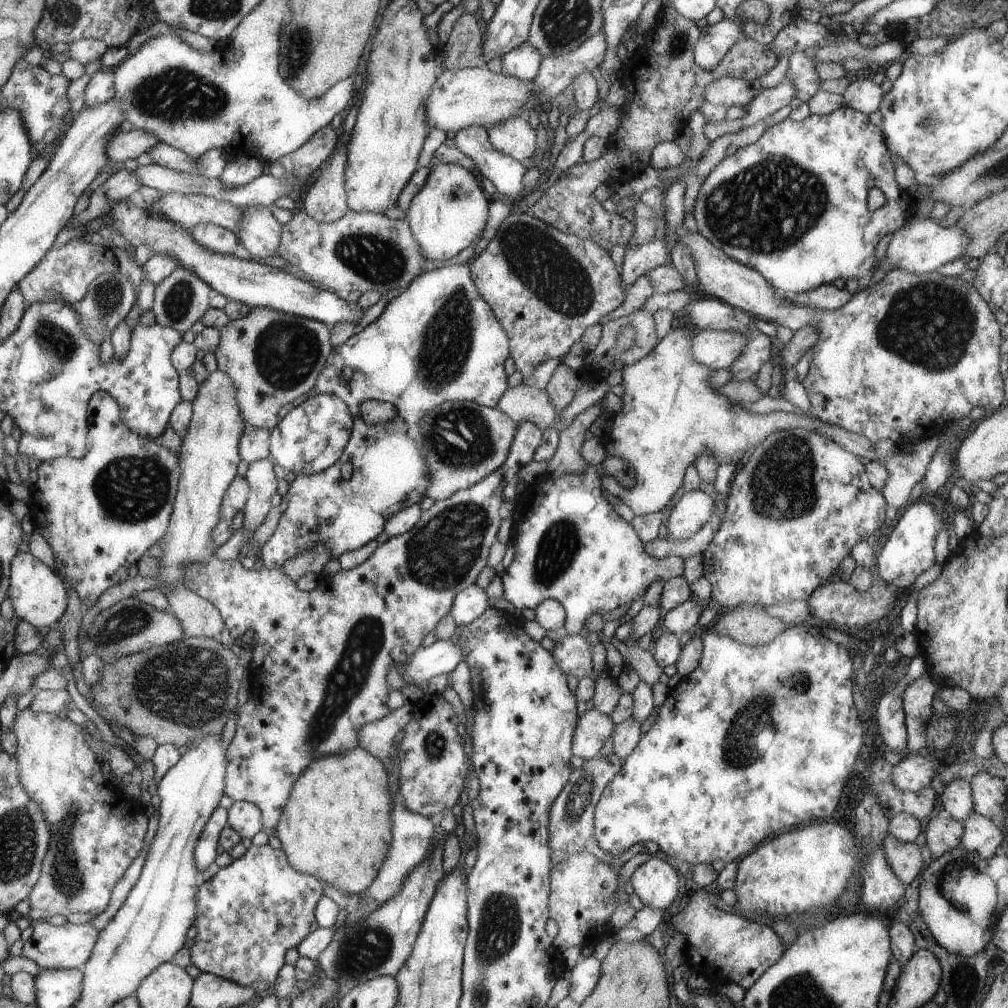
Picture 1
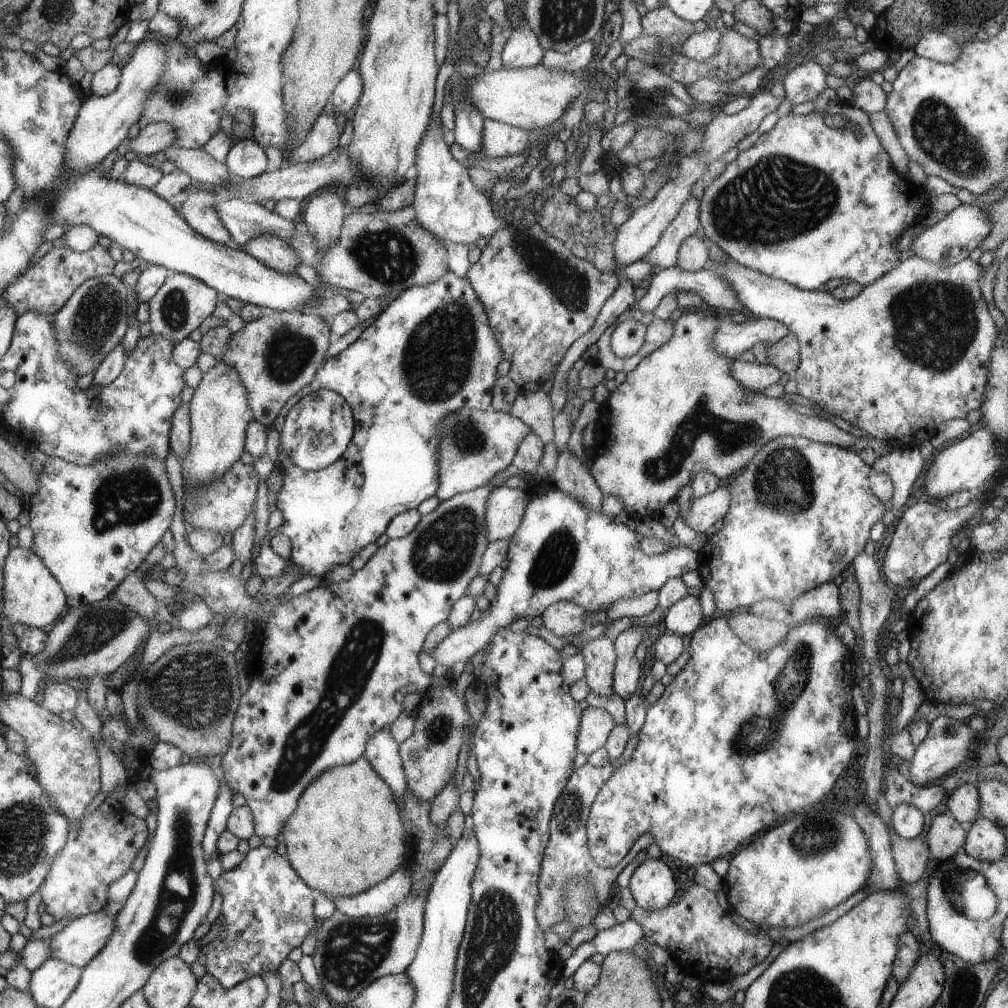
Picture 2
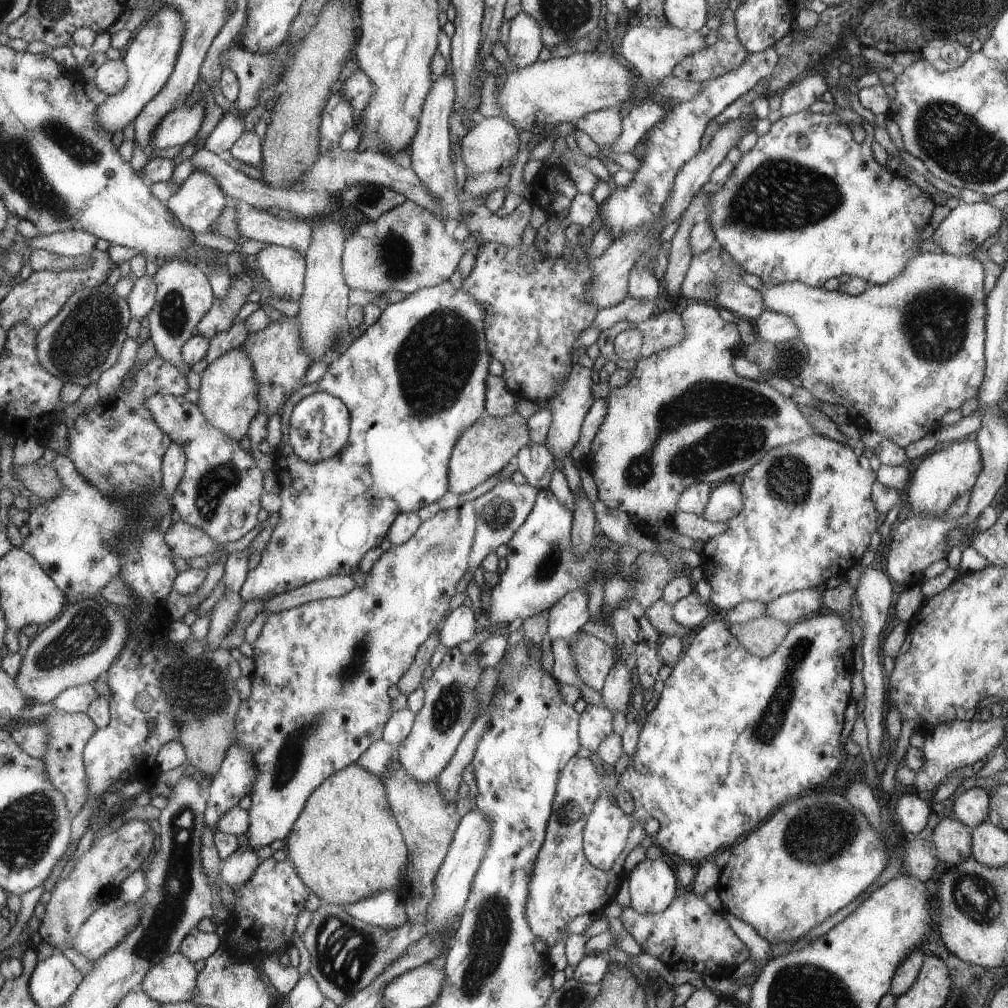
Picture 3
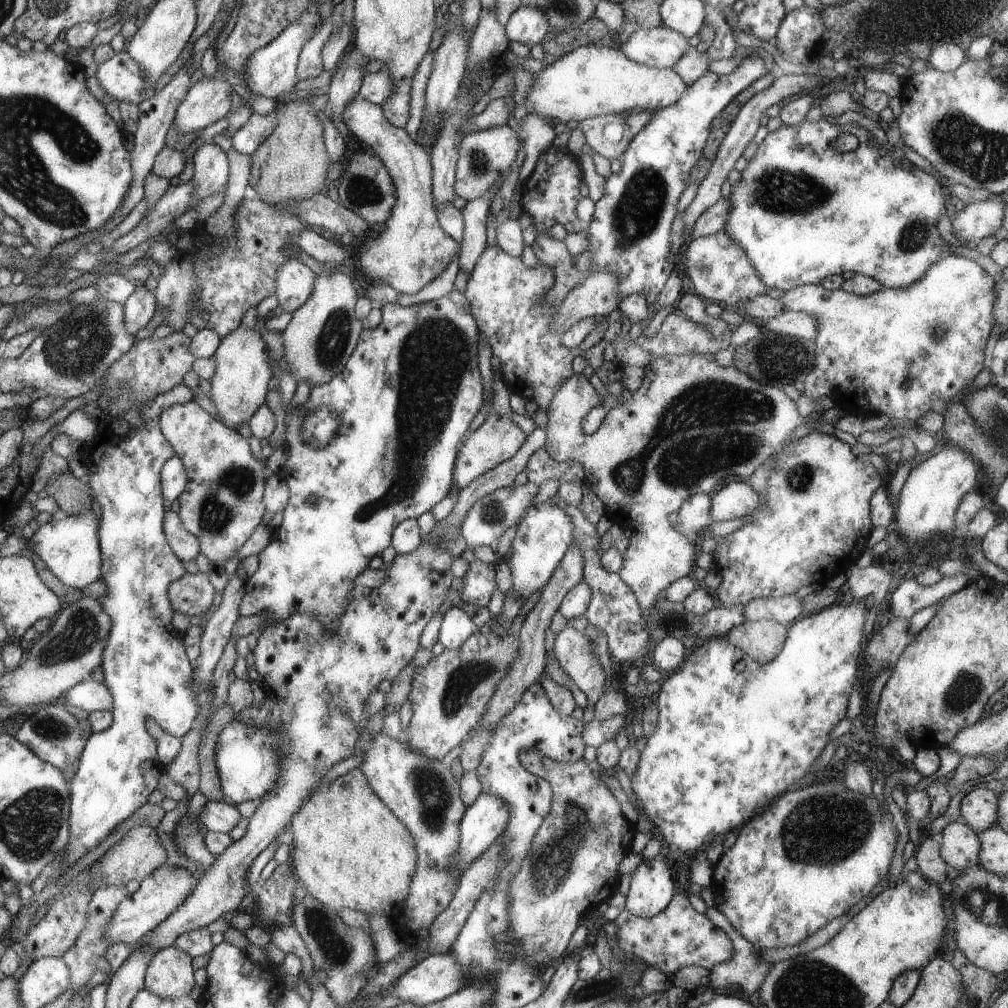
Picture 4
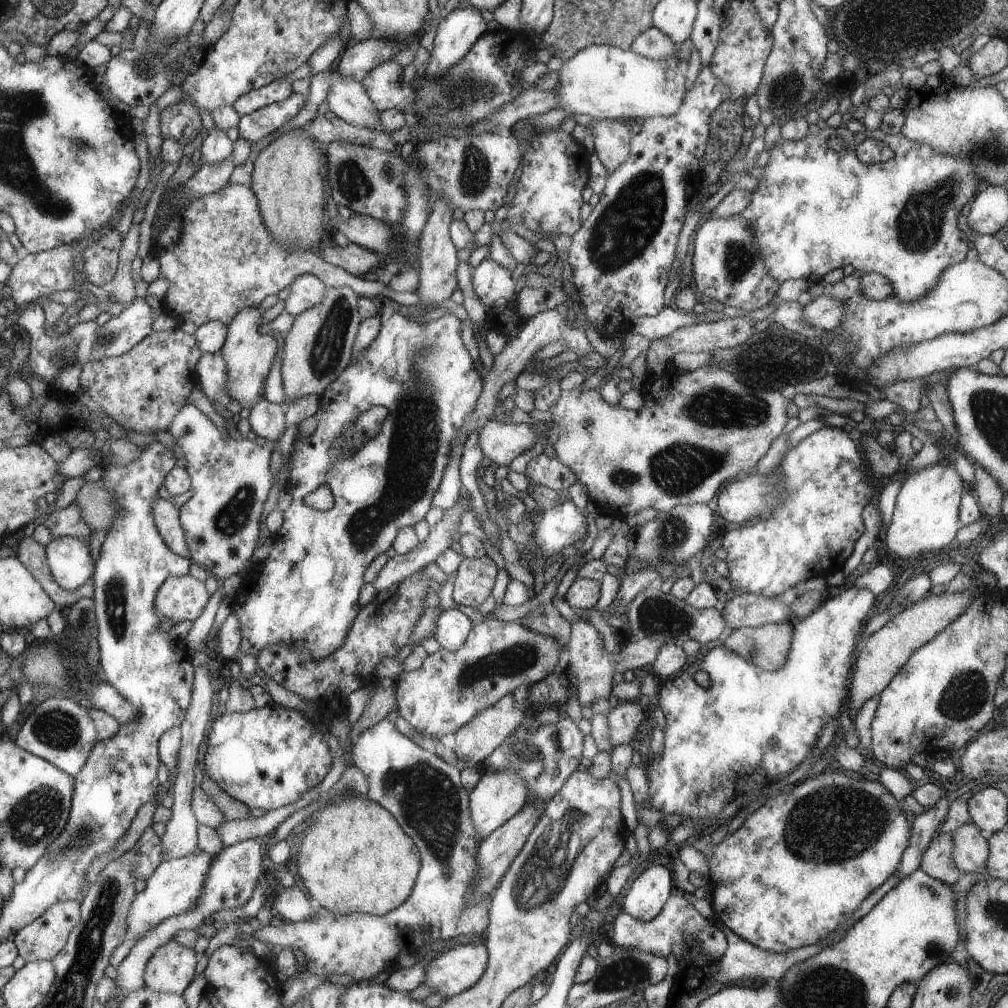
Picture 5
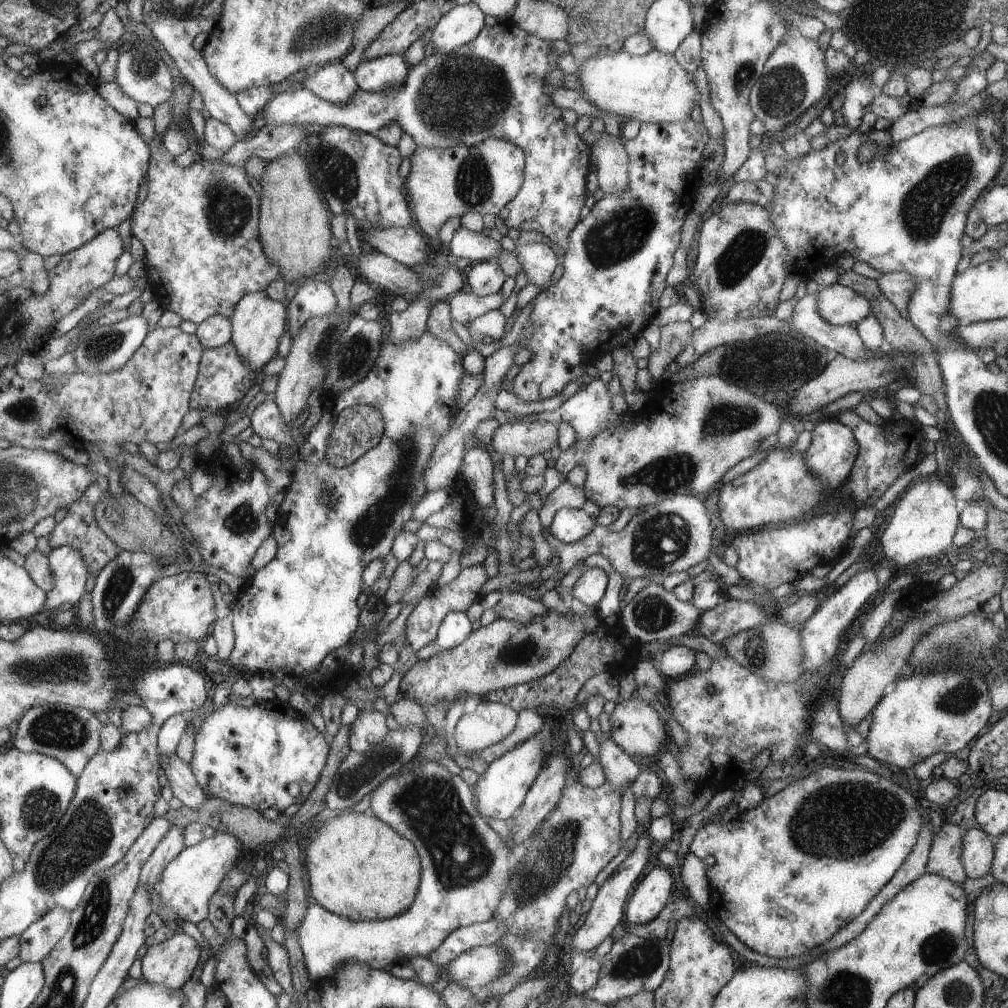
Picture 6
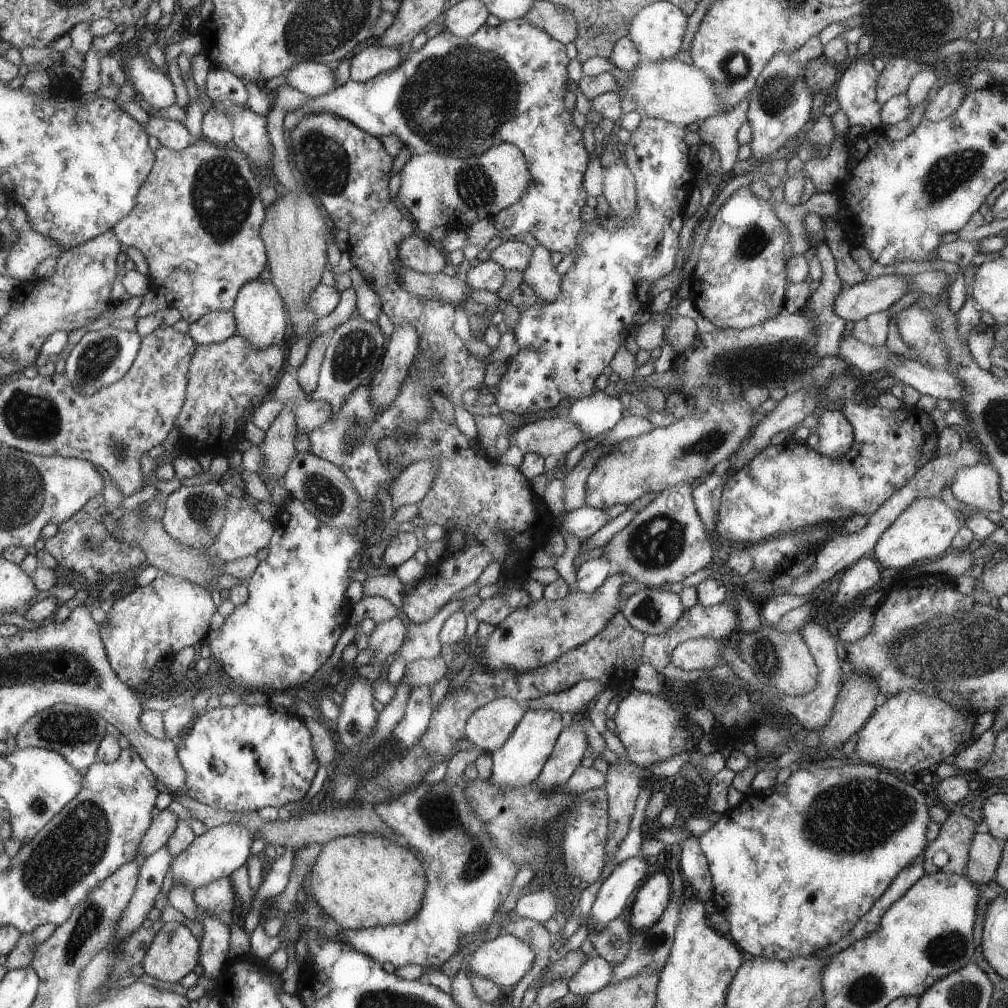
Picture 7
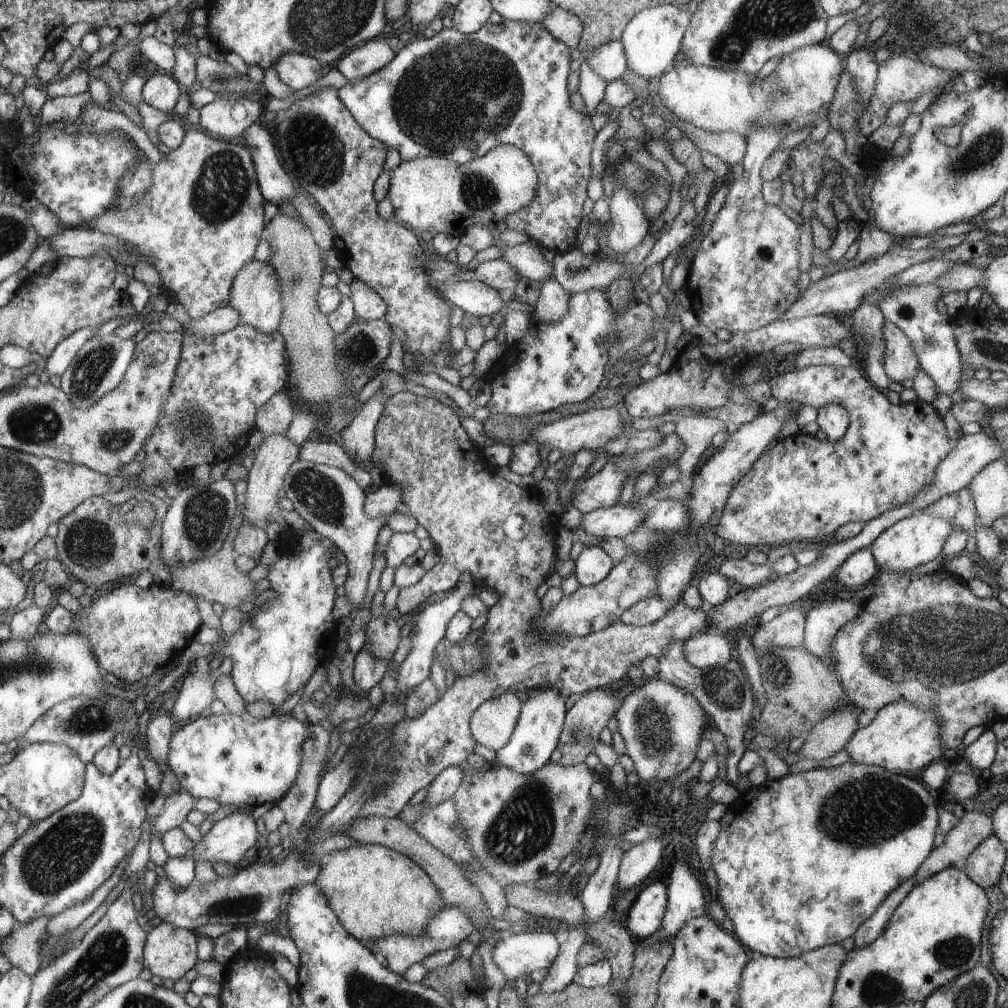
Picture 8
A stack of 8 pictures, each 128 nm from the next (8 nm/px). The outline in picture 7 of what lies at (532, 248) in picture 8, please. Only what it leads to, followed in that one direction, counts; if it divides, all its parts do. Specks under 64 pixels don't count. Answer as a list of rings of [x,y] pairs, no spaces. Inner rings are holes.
[[[502,239],[491,243],[483,250],[488,250],[491,260],[500,264],[502,268],[522,273],[528,268],[533,249],[521,239]]]

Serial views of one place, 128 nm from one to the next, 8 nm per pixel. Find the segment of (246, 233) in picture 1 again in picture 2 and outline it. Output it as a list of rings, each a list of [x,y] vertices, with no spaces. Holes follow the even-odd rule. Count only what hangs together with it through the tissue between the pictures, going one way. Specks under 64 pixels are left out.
[[[260,235],[248,241],[245,251],[257,257],[262,264],[287,275],[298,275],[296,267],[302,264],[292,245],[272,235]]]

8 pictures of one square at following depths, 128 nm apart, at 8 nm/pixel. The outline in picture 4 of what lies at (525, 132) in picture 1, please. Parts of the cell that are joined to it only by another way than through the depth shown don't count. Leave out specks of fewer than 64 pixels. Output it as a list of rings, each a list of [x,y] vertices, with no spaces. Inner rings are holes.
[[[508,126],[486,128],[486,130],[478,130],[478,132],[464,135],[460,146],[458,146],[460,154],[456,166],[455,194],[467,202],[474,198],[480,198],[510,170],[512,162],[516,160],[518,150],[520,150],[518,136]]]

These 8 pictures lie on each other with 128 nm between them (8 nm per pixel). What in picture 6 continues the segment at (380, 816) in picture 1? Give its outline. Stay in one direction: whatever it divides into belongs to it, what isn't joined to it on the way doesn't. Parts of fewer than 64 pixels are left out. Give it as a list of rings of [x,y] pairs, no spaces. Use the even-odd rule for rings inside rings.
[[[346,809],[336,817],[324,816],[310,834],[305,867],[310,899],[329,912],[350,920],[392,919],[408,910],[421,884],[417,846],[369,812]]]

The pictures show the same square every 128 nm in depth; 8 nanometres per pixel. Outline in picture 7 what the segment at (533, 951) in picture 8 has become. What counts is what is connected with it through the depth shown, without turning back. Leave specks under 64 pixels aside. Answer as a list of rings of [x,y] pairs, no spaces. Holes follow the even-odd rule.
[[[501,932],[498,938],[482,943],[467,958],[468,972],[501,987],[518,985],[534,966],[536,954],[524,940]]]

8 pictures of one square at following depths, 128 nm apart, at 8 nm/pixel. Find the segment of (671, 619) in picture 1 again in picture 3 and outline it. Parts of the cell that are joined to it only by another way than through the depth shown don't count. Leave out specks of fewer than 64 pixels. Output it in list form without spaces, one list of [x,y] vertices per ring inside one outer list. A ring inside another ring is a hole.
[[[696,590],[673,604],[673,617],[676,622],[691,631],[701,628],[714,614],[712,605],[704,601]]]

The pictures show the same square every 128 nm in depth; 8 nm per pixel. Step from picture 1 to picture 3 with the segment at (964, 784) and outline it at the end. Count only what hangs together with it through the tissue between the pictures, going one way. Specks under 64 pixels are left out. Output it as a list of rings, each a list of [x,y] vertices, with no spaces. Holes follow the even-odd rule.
[[[972,788],[960,794],[952,805],[953,818],[971,830],[987,820],[989,815],[989,792],[984,788]]]

